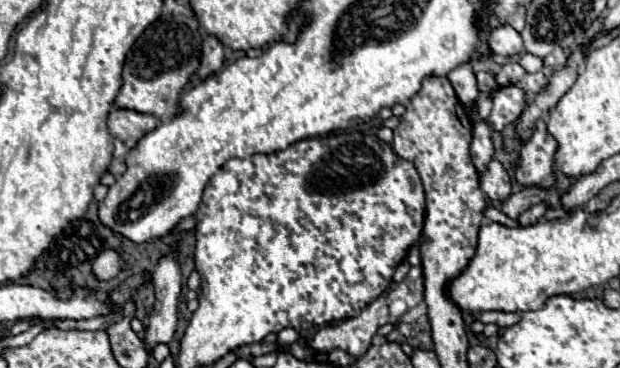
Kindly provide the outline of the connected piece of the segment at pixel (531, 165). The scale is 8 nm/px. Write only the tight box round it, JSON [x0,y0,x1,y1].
[515,121,557,187]

